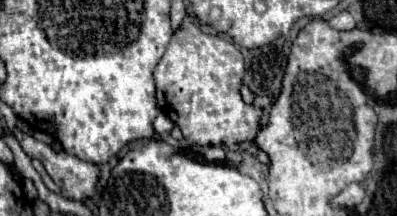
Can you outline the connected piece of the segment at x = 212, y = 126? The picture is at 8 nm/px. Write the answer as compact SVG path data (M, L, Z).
M186 16L154 70L156 100L160 110L182 130L190 146L232 146L236 142L252 142L260 128L262 110L242 102L242 76L244 58L240 50L230 40L200 32L194 20Z

